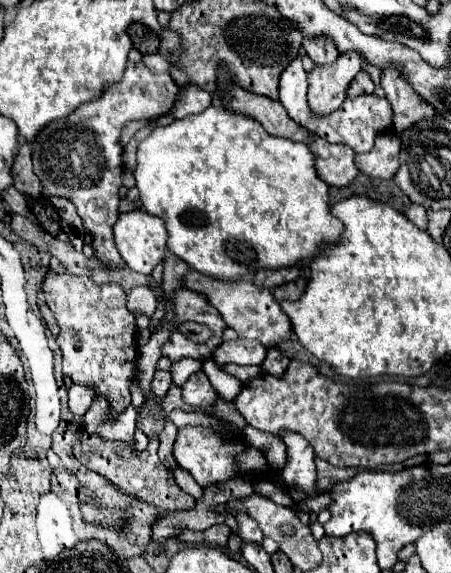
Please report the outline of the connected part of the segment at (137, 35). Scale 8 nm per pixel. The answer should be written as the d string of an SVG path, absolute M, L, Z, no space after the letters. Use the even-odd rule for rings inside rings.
M132 24L128 28L128 34L130 34L132 42L134 42L134 48L140 50L142 54L154 54L154 52L158 52L160 38L148 26L144 26L144 24Z

